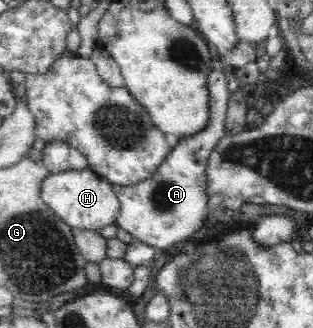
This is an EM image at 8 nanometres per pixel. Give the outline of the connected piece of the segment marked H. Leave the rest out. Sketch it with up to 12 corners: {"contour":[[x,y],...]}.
{"contour":[[90,168],[50,173],[41,197],[66,224],[116,224],[121,199]]}

